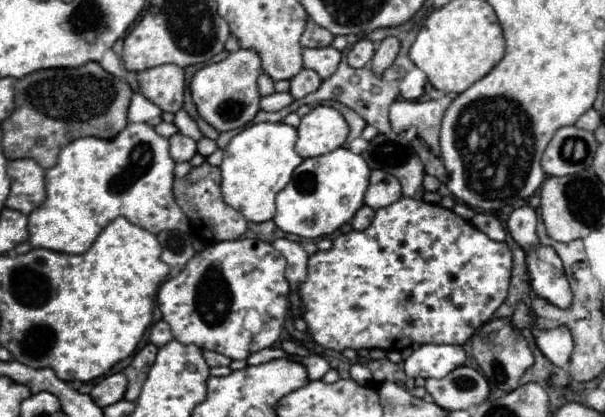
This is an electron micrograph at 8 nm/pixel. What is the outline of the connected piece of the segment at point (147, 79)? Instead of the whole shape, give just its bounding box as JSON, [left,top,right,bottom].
[137,64,185,112]

